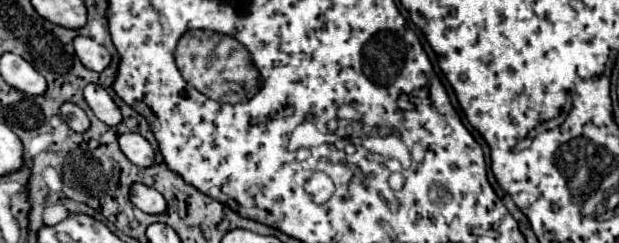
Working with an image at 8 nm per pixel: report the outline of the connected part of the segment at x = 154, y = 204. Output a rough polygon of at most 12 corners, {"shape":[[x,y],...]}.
{"shape":[[139,182],[131,186],[131,202],[147,214],[163,214],[165,198]]}

